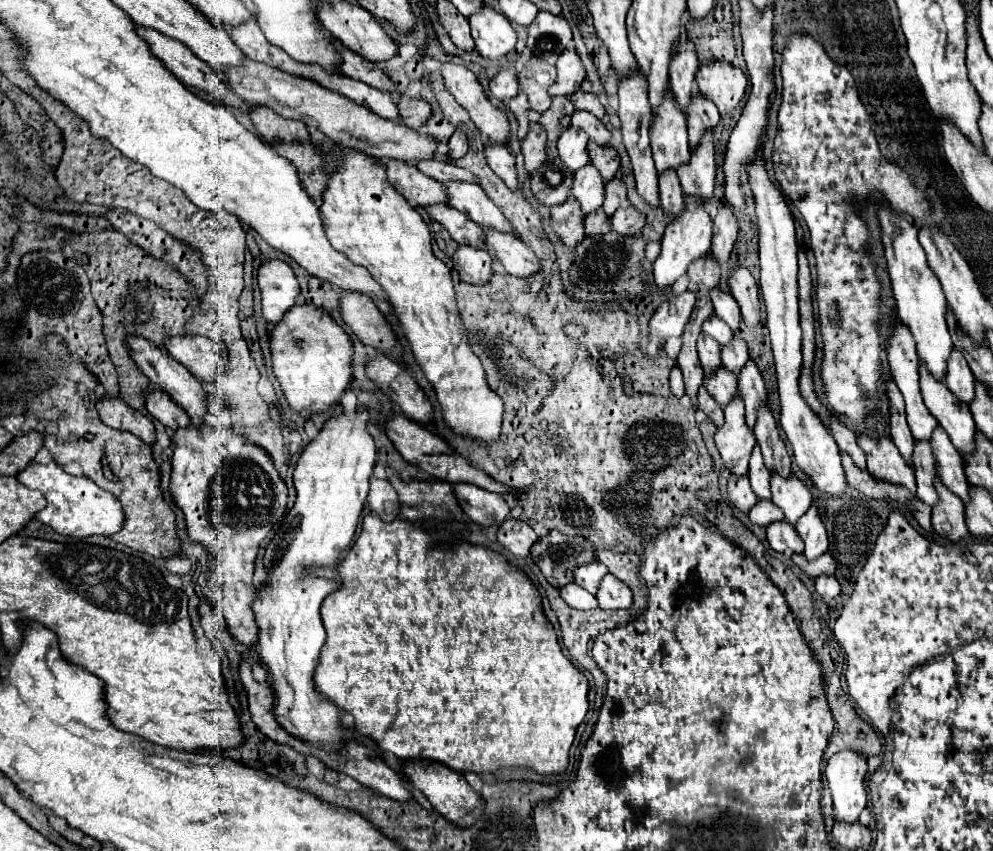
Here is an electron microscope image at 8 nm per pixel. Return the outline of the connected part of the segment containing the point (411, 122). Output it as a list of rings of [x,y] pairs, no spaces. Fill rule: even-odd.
[[[400,95],[396,105],[400,111],[400,121],[410,129],[420,129],[430,117],[430,105],[424,99]]]

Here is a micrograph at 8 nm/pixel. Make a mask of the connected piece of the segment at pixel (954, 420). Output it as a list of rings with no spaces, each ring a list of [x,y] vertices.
[[[924,365],[920,367],[920,389],[924,405],[938,419],[940,427],[948,433],[952,445],[966,459],[976,451],[976,425],[970,413],[970,407],[954,397],[946,385],[936,385]]]

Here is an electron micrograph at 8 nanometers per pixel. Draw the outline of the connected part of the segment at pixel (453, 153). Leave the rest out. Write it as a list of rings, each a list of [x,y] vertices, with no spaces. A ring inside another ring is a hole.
[[[456,129],[448,141],[448,157],[450,159],[462,159],[466,155],[466,151],[468,151],[466,133],[462,129]]]

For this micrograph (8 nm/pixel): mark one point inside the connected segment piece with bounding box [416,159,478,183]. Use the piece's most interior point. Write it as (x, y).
(440, 170)

